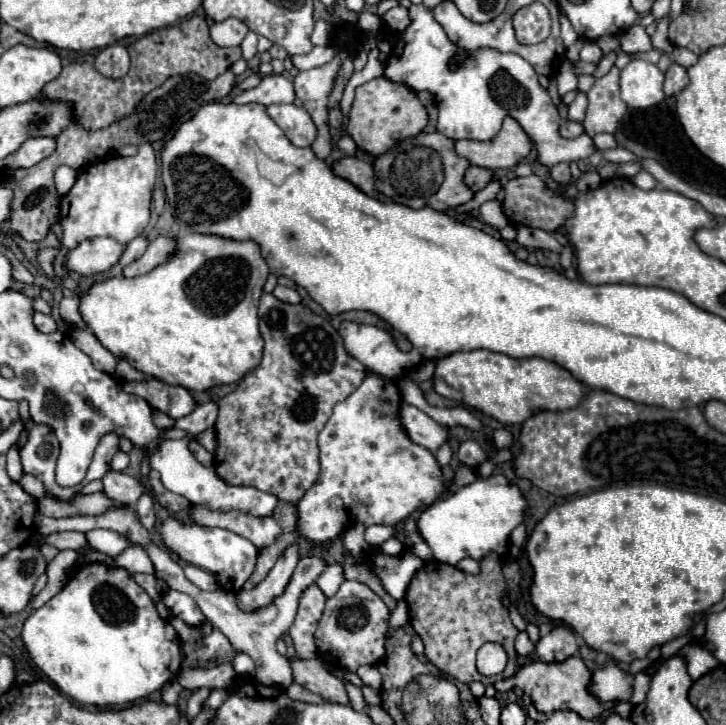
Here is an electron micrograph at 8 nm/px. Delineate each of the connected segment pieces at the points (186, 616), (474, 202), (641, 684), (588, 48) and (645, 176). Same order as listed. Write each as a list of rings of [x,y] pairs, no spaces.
[[[170,589],[162,599],[164,599],[164,603],[166,603],[170,615],[180,617],[184,623],[200,627],[200,625],[206,621],[204,615],[202,615],[202,611],[198,609],[196,601],[194,601],[190,595],[180,593],[180,591],[172,591],[172,589]]]
[[[493,180],[484,189],[476,192],[468,203],[458,206],[456,210],[458,212],[473,212],[472,209],[474,211],[478,210],[483,203],[495,199],[501,188],[499,181]]]
[[[640,671],[638,675],[634,675],[634,685],[632,685],[634,693],[632,693],[632,699],[630,699],[632,705],[638,705],[646,699],[648,689],[650,689],[650,681],[652,681],[652,673],[648,673],[648,671]]]
[[[586,41],[580,51],[580,59],[588,63],[598,63],[602,59],[602,49],[594,41]]]
[[[640,171],[636,177],[634,177],[634,185],[648,191],[648,189],[654,189],[656,187],[656,179],[648,173],[648,171]]]

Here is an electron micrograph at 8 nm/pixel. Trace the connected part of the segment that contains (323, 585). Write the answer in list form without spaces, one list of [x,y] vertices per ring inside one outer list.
[[[332,563],[328,565],[328,569],[320,575],[320,579],[316,581],[316,585],[324,591],[326,597],[332,597],[336,593],[336,589],[340,587],[340,583],[344,581],[344,567],[340,563]]]

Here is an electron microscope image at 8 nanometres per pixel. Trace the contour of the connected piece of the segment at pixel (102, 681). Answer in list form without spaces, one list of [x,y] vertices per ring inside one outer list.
[[[84,565],[78,575],[72,575],[64,589],[54,595],[44,607],[32,611],[22,629],[24,645],[32,661],[58,685],[62,693],[82,705],[124,705],[142,699],[162,689],[162,685],[180,671],[180,637],[174,627],[164,621],[152,597],[132,579],[126,569],[106,565]]]

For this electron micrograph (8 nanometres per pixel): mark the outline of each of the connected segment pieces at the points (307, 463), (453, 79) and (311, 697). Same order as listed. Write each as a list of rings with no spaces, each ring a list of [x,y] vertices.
[[[262,293],[258,315],[260,333],[266,343],[264,357],[254,373],[246,375],[232,393],[218,401],[214,467],[220,479],[230,485],[256,487],[276,495],[280,501],[296,503],[318,479],[320,449],[316,437],[330,419],[332,407],[354,393],[370,371],[346,353],[338,331],[308,307],[288,305],[278,301],[272,293]]]
[[[412,5],[410,19],[412,23],[406,29],[406,35],[400,39],[400,43],[394,45],[386,61],[384,75],[394,83],[408,85],[414,91],[430,91],[434,95],[440,111],[440,133],[454,141],[488,141],[500,131],[504,117],[512,115],[534,141],[540,163],[546,167],[562,161],[580,161],[596,153],[596,145],[586,133],[576,139],[560,137],[560,115],[556,111],[556,105],[552,103],[548,91],[538,83],[538,75],[532,65],[520,55],[500,53],[496,49],[484,47],[470,51],[464,61],[450,69],[450,59],[456,57],[462,49],[448,39],[442,25],[432,17],[432,11],[424,5]]]
[[[292,683],[292,685],[286,689],[286,695],[288,695],[290,699],[302,701],[302,703],[322,703],[322,697],[320,697],[320,695],[312,693],[312,691],[304,689],[302,685],[296,685],[296,683]]]

